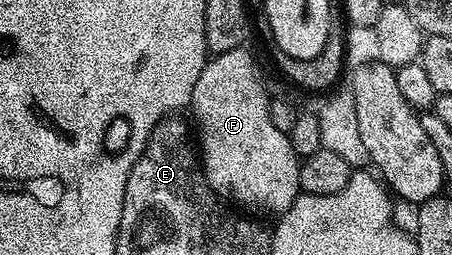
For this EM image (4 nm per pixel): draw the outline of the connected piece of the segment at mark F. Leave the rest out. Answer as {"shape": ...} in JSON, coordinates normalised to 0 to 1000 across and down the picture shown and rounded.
{"shape":[[[535,188],[469,216],[456,239],[449,282],[440,282],[440,314],[431,314],[423,435],[436,459],[436,510],[445,522],[440,631],[462,733],[491,780],[544,808],[533,812],[544,827],[571,824],[577,839],[619,847],[639,827],[659,761],[668,757],[662,706],[666,635],[644,580],[637,525],[617,518],[617,502],[600,486],[597,380],[597,357],[586,357],[577,325],[577,290],[569,278],[569,243],[558,204],[551,188]]]}

